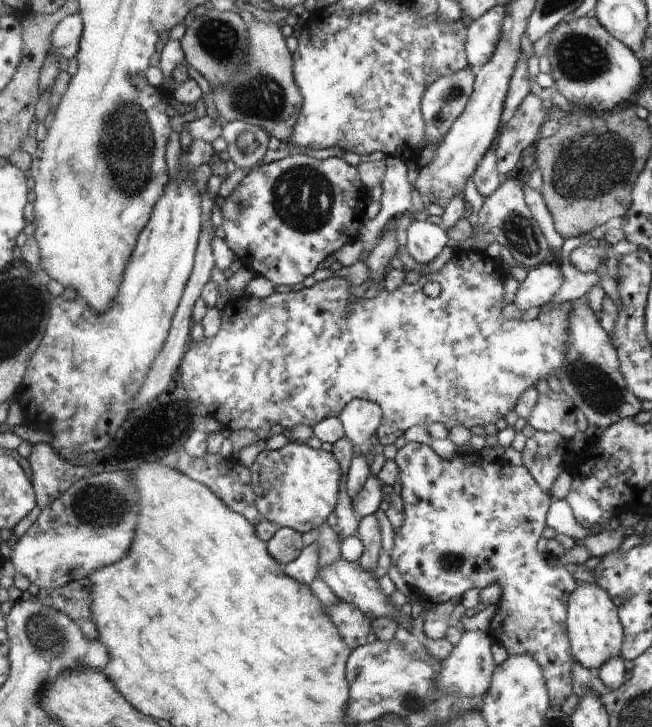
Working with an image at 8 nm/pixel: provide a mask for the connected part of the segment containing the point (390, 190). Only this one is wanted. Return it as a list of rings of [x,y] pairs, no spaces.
[[[384,158],[386,162],[386,174],[381,184],[381,207],[375,218],[369,220],[360,230],[360,240],[363,244],[372,244],[381,236],[397,217],[409,212],[412,215],[412,182],[408,181],[408,168],[398,158]]]

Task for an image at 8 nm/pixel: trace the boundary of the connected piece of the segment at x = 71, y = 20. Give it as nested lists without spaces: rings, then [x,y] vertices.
[[[79,13],[64,17],[52,34],[51,48],[47,54],[54,54],[65,64],[78,54],[82,31],[83,22]]]

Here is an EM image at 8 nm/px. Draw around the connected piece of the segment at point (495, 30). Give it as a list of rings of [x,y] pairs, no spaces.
[[[506,5],[494,6],[482,17],[478,17],[472,24],[468,24],[464,50],[467,62],[477,68],[484,66],[496,54],[496,44],[500,42],[500,26],[504,26],[504,16],[508,14]]]

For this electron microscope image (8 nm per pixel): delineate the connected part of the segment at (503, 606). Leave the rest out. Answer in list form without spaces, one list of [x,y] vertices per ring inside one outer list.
[[[401,441],[399,443],[396,458],[394,458],[400,470],[400,480],[402,485],[401,498],[404,505],[404,522],[400,526],[400,530],[394,533],[394,548],[390,550],[389,556],[396,570],[400,572],[402,580],[412,588],[421,597],[420,600],[433,600],[436,604],[442,604],[452,600],[452,598],[462,597],[462,594],[470,588],[494,585],[500,586],[502,594],[496,603],[497,610],[495,612],[493,627],[488,628],[487,634],[496,643],[506,648],[509,656],[516,654],[526,654],[530,658],[535,658],[536,662],[543,667],[544,678],[547,679],[547,689],[550,691],[551,707],[562,708],[562,704],[568,696],[574,692],[572,690],[572,662],[576,662],[576,658],[572,656],[571,643],[567,634],[567,606],[568,596],[580,586],[580,584],[596,584],[596,574],[592,570],[587,570],[582,564],[573,564],[570,562],[562,562],[560,558],[555,558],[551,554],[542,554],[536,552],[536,542],[540,540],[540,532],[546,526],[546,510],[550,506],[550,498],[544,494],[544,490],[534,482],[534,478],[524,465],[515,466],[509,464],[502,459],[495,459],[490,454],[483,453],[467,453],[458,454],[452,460],[443,460],[440,458],[430,446],[425,443],[417,443],[416,441]]]

